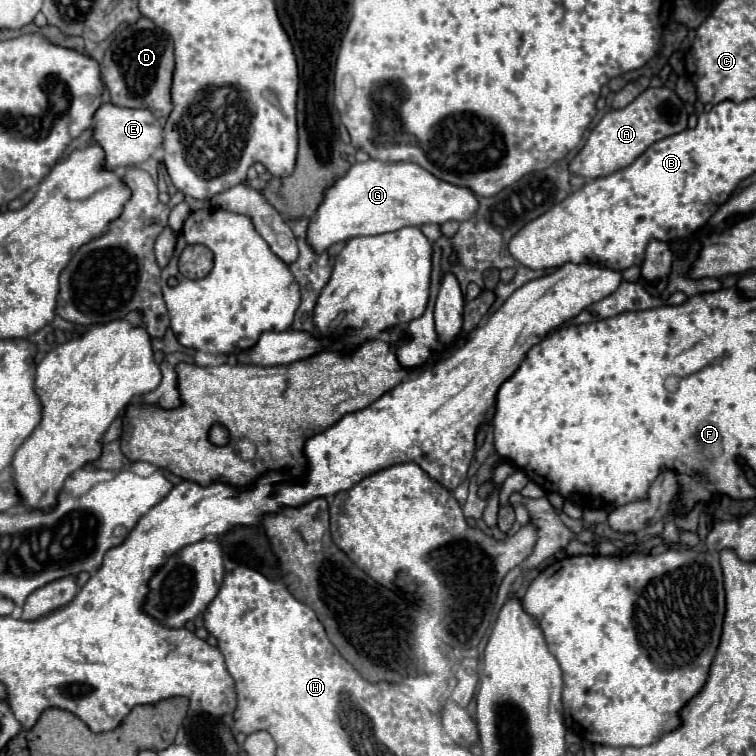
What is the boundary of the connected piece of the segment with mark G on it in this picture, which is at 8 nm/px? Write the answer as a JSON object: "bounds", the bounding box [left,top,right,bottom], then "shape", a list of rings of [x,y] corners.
{"bounds":[307,159,479,253],"shape":[[[369,159],[355,163],[345,177],[325,191],[325,201],[317,209],[307,231],[307,241],[317,253],[329,249],[337,241],[361,235],[383,235],[403,227],[421,227],[427,223],[441,225],[445,221],[467,221],[479,209],[479,199],[467,187],[455,187],[417,163],[379,163]]]}

